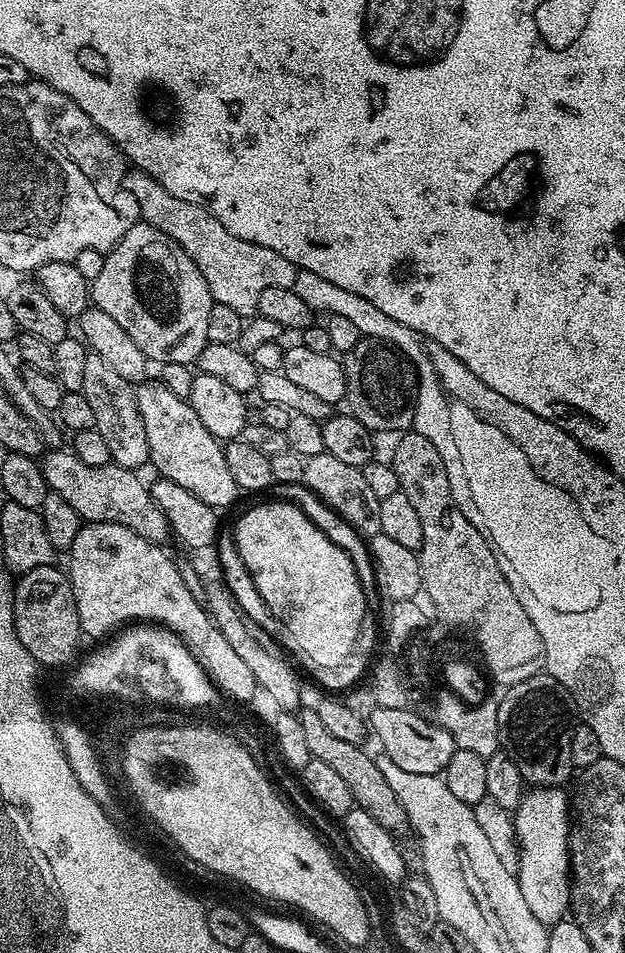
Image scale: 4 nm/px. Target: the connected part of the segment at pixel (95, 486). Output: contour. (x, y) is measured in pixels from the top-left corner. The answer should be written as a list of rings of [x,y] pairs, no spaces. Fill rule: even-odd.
[[[70,450],[45,451],[42,456],[42,467],[49,489],[56,492],[58,498],[70,502],[70,506],[78,510],[81,521],[94,524],[121,524],[126,526],[126,530],[134,530],[134,534],[146,538],[151,544],[163,545],[164,539],[169,539],[170,529],[166,522],[166,514],[162,514],[158,502],[154,502],[151,487],[147,483],[143,484],[133,469],[123,468],[114,463],[106,466],[86,466],[86,462],[78,462],[78,458]]]

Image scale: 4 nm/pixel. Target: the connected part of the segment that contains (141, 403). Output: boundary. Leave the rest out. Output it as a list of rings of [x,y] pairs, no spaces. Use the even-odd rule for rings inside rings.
[[[145,379],[135,385],[135,389],[142,426],[146,426],[146,442],[150,442],[148,459],[151,467],[156,467],[163,479],[178,482],[178,486],[202,498],[206,506],[217,510],[230,507],[238,497],[238,489],[226,466],[221,441],[210,434],[206,426],[202,426],[191,404],[178,398],[178,394],[173,394],[171,390],[166,390],[159,379]]]

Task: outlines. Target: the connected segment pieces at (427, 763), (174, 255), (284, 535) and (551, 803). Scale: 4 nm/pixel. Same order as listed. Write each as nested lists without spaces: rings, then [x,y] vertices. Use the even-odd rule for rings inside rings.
[[[411,707],[390,710],[376,708],[370,717],[370,732],[380,739],[383,755],[390,758],[406,774],[430,774],[439,776],[444,771],[446,762],[456,753],[457,746],[454,738],[439,723],[423,720],[418,713],[412,712]]]
[[[133,222],[130,230],[126,230],[122,239],[106,253],[102,271],[98,278],[90,281],[90,300],[95,307],[106,310],[106,314],[110,314],[110,318],[114,318],[114,322],[130,334],[138,350],[142,350],[142,354],[157,365],[170,362],[195,365],[209,343],[206,326],[214,301],[206,286],[206,278],[202,278],[198,266],[194,266],[186,250],[182,250],[174,238],[149,224]]]
[[[256,504],[249,512],[242,513],[240,521],[237,522],[236,528],[234,527],[234,543],[238,546],[238,552],[242,554],[242,562],[250,574],[250,578],[254,578],[254,586],[258,586],[258,594],[264,599],[268,609],[272,611],[273,617],[284,623],[285,630],[292,635],[293,642],[304,651],[304,656],[308,659],[308,662],[327,668],[340,666],[352,653],[356,645],[356,638],[360,633],[360,626],[366,618],[364,588],[360,585],[360,576],[356,573],[355,562],[302,509],[295,508],[292,504]]]
[[[563,787],[525,791],[522,802],[514,810],[516,840],[520,844],[520,866],[515,874],[520,882],[522,898],[545,926],[557,924],[569,915],[572,907],[572,859],[568,856],[570,796]]]

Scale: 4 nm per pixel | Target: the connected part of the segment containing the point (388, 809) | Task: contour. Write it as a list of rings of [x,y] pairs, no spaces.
[[[304,711],[299,713],[298,719],[302,730],[306,733],[306,742],[310,745],[312,759],[326,762],[342,777],[342,782],[346,782],[346,786],[350,786],[350,794],[355,807],[366,810],[366,814],[370,814],[370,818],[382,822],[382,826],[386,826],[386,830],[393,836],[403,838],[407,832],[409,835],[410,825],[406,810],[402,810],[402,802],[398,802],[398,794],[394,794],[394,790],[390,790],[382,770],[378,770],[375,759],[371,755],[368,757],[363,752],[365,749],[361,745],[334,738],[334,734],[330,734],[330,730],[326,730],[325,724],[319,720],[316,712]]]

